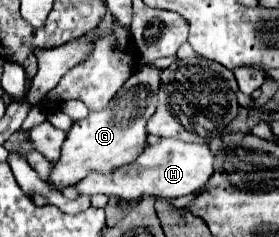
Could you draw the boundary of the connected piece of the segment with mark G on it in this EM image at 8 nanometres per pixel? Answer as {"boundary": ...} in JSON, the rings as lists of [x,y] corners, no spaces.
{"boundary":[[[152,64],[140,66],[140,70],[124,82],[124,86],[112,98],[106,110],[92,112],[84,120],[74,122],[64,140],[62,156],[56,162],[48,182],[54,184],[58,190],[62,190],[66,186],[72,186],[76,180],[82,180],[90,170],[112,172],[120,166],[132,164],[146,146],[148,136],[146,122],[150,120],[150,116],[156,112],[158,106],[160,74],[162,70]]]}

